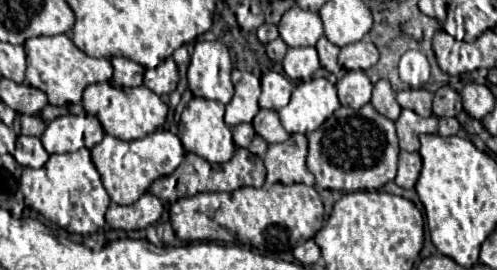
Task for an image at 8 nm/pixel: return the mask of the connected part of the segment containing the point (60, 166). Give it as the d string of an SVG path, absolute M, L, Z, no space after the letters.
M81 148L71 154L53 154L39 170L23 168L19 189L25 196L25 204L41 212L47 220L59 224L69 233L93 234L105 224L105 210L109 208L109 194L103 188L99 172L91 162L89 150Z

